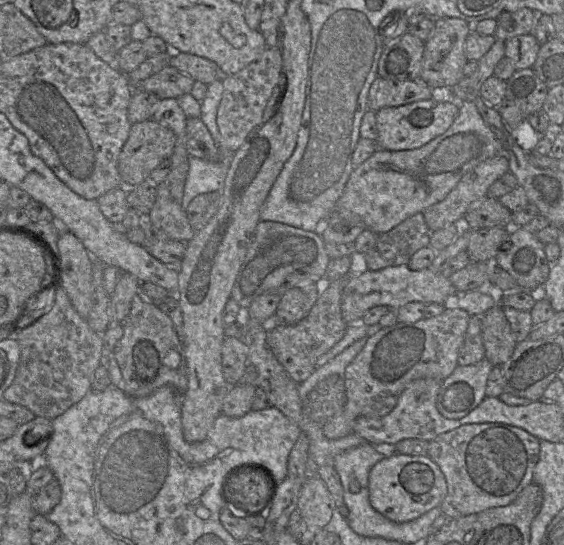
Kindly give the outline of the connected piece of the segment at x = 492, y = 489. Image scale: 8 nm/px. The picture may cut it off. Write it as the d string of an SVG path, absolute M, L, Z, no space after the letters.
M504 423L466 424L438 435L429 442L427 456L438 465L447 482L447 495L440 505L442 514L452 519L509 505L533 482L539 452L539 439L521 428Z

